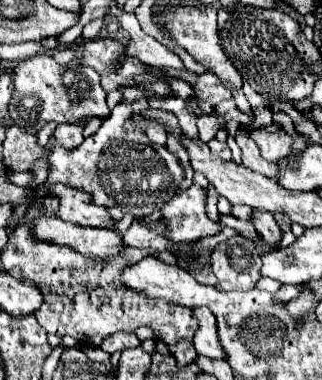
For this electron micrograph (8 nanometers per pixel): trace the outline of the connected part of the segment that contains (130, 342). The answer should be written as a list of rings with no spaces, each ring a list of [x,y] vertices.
[[[114,333],[112,337],[106,337],[100,347],[108,353],[116,353],[116,351],[134,349],[138,345],[140,345],[140,339],[136,337],[136,333]]]

